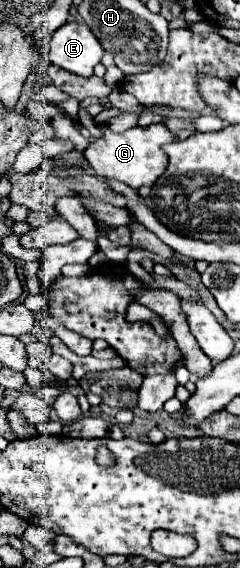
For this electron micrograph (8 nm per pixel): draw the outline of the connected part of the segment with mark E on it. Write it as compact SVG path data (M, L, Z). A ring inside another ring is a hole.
M67 21L53 33L47 61L79 77L91 77L93 67L101 61L103 47L81 21Z

